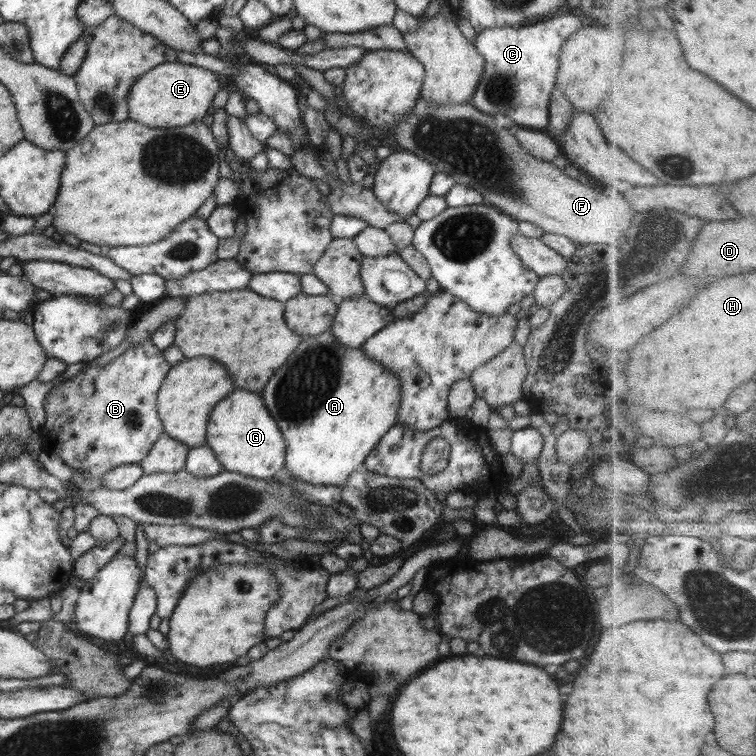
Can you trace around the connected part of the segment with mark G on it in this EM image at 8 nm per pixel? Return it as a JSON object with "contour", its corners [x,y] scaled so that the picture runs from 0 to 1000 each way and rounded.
{"contour":[[[310,516],[283,537],[274,563],[272,587],[283,597],[296,622],[347,634],[362,630],[362,624],[376,616],[380,594],[376,575],[349,537],[347,524],[328,516]]]}

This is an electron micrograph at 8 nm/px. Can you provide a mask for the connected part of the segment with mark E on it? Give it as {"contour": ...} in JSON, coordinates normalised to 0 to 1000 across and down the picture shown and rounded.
{"contour":[[[217,82],[177,108],[169,127],[172,159],[196,169],[231,169],[265,161],[279,152],[291,108],[283,94],[238,82]]]}

